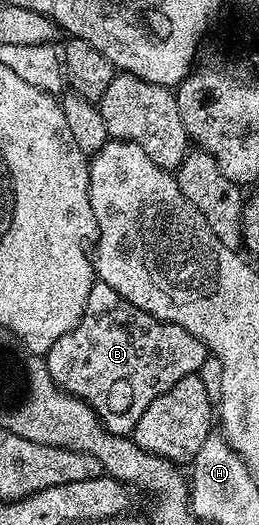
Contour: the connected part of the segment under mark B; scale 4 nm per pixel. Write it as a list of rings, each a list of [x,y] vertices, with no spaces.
[[[96,282],[80,322],[44,354],[44,366],[54,383],[79,396],[114,436],[130,436],[140,414],[160,394],[172,390],[185,376],[201,373],[208,349],[184,326],[157,320],[132,306],[112,286]]]

